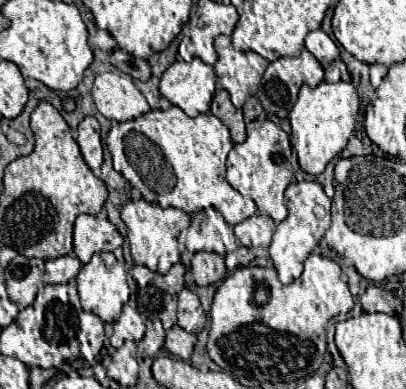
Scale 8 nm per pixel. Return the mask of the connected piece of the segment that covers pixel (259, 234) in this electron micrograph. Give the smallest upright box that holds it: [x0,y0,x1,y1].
[234,215,274,247]

